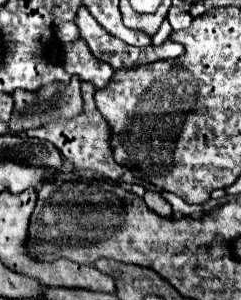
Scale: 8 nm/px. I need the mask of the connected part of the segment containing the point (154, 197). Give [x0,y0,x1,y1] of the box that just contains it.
[143,188,173,217]

